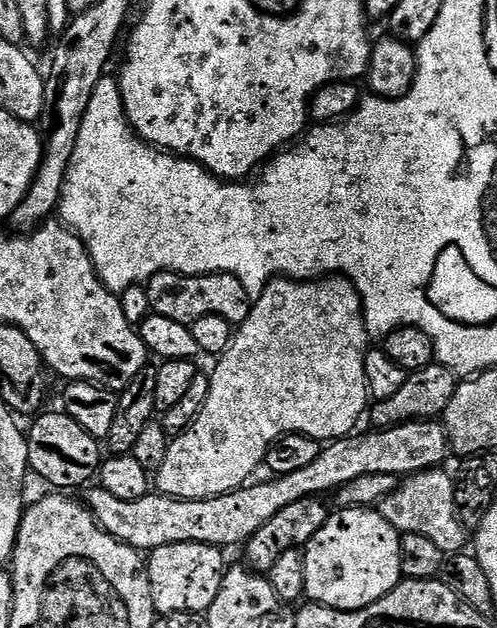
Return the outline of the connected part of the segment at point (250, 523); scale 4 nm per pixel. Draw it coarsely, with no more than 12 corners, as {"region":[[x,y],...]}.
{"region":[[443,422],[325,442],[306,469],[213,499],[87,488],[103,531],[141,553],[247,544],[294,501],[369,473],[439,468]]}

